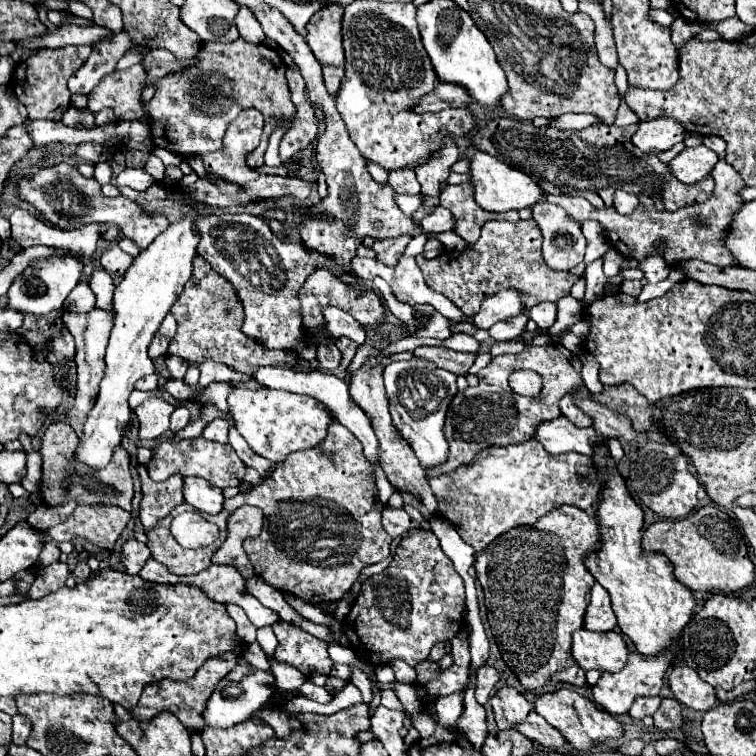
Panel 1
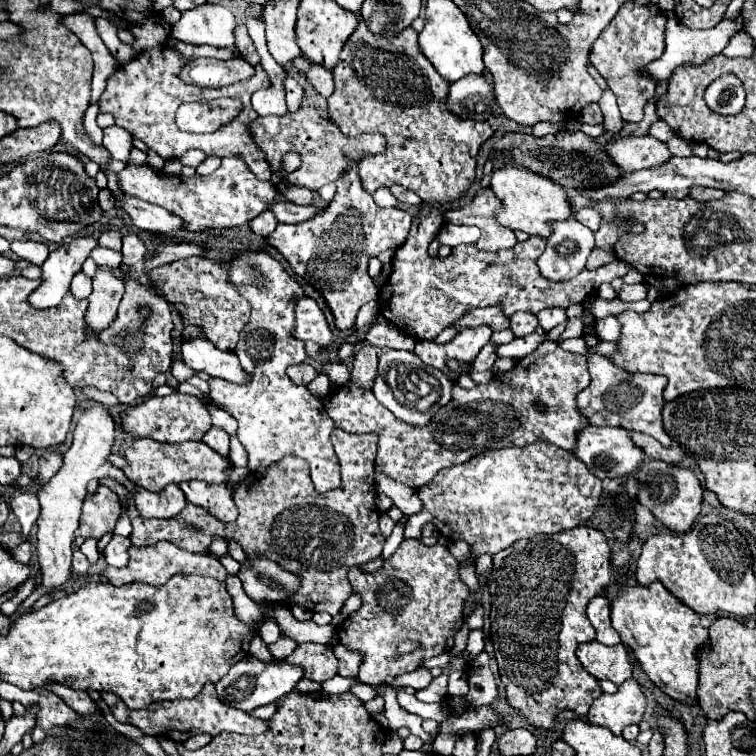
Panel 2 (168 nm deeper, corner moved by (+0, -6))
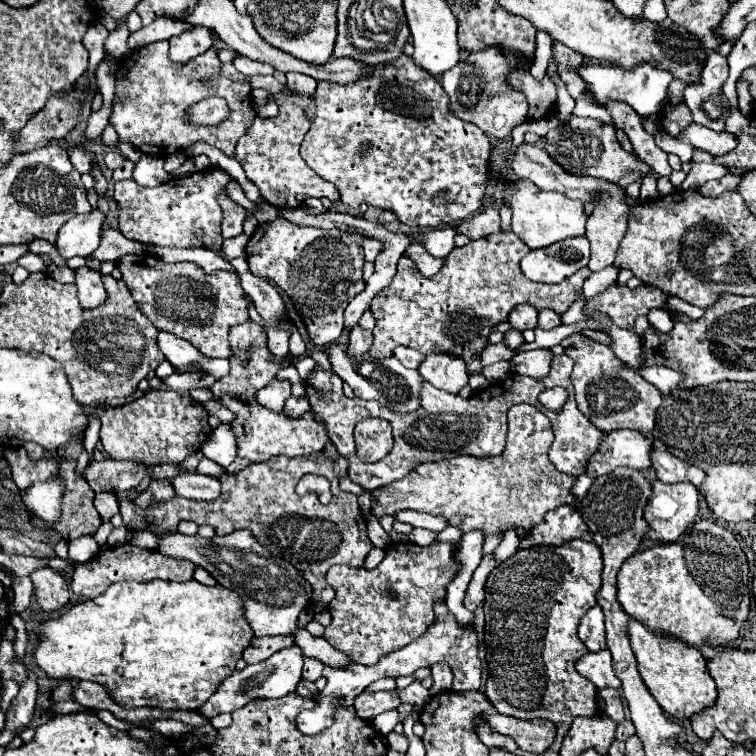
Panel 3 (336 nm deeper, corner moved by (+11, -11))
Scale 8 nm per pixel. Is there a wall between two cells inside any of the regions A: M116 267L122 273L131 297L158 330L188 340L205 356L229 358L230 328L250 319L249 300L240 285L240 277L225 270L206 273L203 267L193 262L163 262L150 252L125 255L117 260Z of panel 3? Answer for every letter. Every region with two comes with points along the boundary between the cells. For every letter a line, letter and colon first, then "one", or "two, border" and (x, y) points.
A: one

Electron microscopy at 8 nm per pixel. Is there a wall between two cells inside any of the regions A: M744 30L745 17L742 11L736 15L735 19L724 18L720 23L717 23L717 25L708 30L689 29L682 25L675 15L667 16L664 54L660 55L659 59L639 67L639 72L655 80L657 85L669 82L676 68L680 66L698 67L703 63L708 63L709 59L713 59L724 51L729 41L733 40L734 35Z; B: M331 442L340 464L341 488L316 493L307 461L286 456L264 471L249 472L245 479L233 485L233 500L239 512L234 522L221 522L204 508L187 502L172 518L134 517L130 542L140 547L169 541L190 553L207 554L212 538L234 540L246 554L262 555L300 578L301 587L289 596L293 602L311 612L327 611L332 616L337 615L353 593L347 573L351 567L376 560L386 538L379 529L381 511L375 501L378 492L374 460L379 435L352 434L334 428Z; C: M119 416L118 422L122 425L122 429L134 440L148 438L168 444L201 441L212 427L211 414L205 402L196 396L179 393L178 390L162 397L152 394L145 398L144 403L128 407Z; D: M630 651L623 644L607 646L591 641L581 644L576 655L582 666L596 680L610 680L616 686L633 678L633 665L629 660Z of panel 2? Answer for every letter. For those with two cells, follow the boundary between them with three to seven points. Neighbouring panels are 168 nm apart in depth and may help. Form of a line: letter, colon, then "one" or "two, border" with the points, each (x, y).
A: one
B: one
C: one
D: one

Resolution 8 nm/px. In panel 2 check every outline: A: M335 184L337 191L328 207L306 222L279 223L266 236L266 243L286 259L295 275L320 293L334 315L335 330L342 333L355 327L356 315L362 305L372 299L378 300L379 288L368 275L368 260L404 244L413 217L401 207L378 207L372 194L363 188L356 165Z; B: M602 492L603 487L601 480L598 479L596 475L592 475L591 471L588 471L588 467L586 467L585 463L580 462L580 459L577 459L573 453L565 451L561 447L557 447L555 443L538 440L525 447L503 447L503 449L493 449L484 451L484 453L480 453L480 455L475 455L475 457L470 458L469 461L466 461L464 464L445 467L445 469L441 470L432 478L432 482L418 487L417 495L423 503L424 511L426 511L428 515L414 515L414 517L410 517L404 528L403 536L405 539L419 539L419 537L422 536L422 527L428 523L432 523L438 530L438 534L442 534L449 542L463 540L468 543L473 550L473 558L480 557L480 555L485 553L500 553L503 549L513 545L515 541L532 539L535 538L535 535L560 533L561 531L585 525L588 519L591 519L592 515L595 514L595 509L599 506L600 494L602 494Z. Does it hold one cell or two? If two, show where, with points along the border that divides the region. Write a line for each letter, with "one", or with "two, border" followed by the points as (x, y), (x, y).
A: one
B: one

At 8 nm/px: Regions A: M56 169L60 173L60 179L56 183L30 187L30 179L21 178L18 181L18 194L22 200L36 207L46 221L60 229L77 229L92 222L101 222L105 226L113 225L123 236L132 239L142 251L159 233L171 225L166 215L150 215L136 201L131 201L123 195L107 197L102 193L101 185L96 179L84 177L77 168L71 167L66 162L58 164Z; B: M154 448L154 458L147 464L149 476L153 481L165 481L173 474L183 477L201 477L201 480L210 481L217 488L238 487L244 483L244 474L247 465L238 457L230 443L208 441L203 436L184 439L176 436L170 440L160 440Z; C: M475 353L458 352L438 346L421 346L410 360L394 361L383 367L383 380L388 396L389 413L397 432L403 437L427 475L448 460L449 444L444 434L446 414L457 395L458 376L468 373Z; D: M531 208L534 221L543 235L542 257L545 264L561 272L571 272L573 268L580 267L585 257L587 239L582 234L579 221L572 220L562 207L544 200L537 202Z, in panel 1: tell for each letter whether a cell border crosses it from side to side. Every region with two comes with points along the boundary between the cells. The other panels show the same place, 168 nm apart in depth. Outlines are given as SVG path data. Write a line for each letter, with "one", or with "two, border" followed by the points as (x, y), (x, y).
A: one
B: one
C: two, border (413, 356), (430, 361), (437, 367), (445, 368), (458, 375)
D: one

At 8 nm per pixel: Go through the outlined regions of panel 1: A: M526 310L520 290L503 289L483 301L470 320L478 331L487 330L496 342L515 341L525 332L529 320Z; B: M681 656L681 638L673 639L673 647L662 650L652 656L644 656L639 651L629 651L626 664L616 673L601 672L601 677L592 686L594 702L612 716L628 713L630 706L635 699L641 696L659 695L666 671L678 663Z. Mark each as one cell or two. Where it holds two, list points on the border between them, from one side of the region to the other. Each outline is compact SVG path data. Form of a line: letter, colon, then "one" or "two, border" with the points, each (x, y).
A: two, border (525, 311), (517, 313), (506, 320), (500, 320), (486, 329)
B: one

